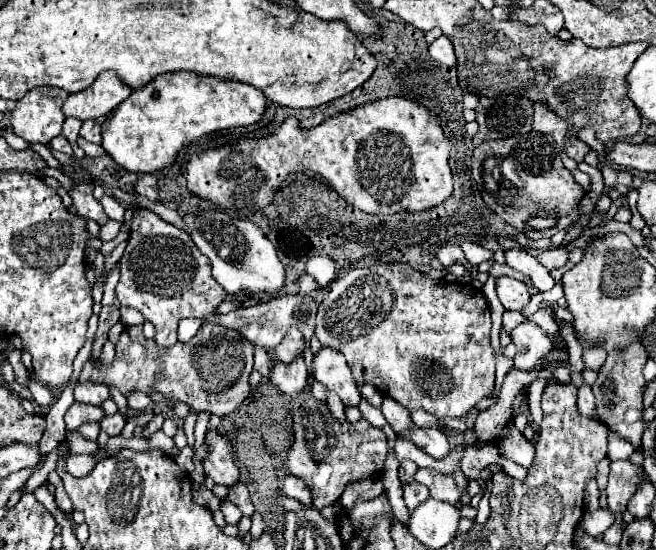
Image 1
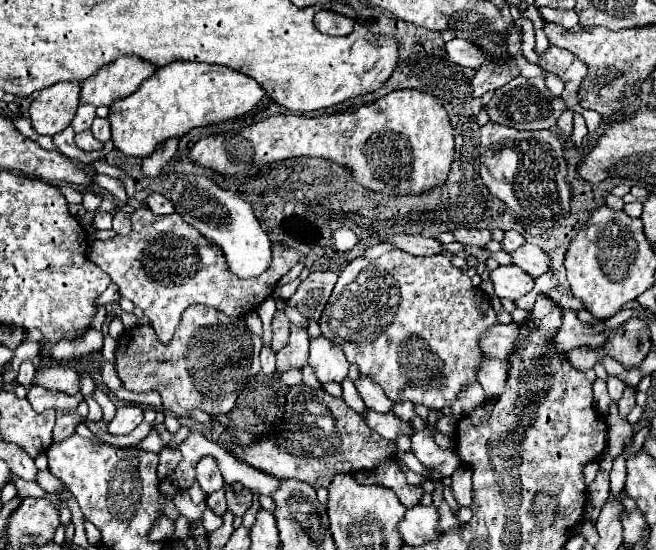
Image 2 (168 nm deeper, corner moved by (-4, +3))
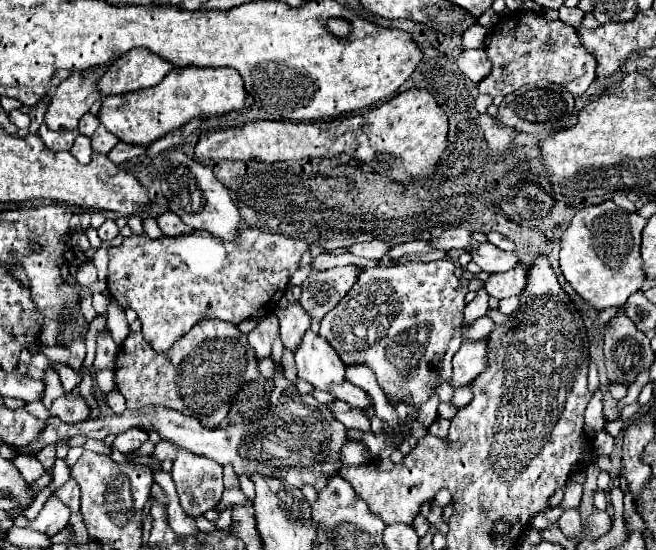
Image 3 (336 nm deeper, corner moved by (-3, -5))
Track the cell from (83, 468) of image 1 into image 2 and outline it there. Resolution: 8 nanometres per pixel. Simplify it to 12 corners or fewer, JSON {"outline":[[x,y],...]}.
{"outline":[[157,427],[135,447],[161,453],[165,443],[161,441]]}

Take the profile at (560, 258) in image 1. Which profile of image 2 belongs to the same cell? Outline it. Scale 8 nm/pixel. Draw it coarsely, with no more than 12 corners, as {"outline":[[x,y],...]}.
{"outline":[[533,243],[511,253],[531,277],[549,271],[549,257]]}

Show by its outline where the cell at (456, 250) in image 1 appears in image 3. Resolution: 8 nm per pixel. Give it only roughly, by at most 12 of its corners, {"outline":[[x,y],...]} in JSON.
{"outline":[[384,241],[356,243],[350,253],[364,259],[382,259],[392,249]]}

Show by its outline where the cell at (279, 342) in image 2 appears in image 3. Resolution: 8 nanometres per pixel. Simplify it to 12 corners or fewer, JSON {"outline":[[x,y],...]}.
{"outline":[[276,315],[264,317],[248,341],[258,359],[272,355],[280,325]]}

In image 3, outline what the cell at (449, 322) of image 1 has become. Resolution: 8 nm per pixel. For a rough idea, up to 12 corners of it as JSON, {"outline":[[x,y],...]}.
{"outline":[[450,259],[366,269],[318,335],[392,405],[450,403]]}

